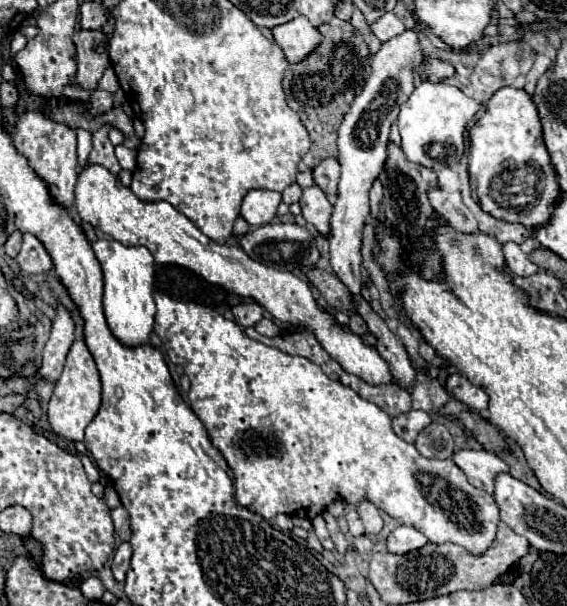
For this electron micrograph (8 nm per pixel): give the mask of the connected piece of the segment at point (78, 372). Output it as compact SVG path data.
M83 340L73 342L69 354L67 354L67 362L65 362L65 370L59 378L59 382L55 384L53 396L49 400L49 424L51 428L67 438L67 440L83 440L83 432L85 426L95 418L97 410L101 406L101 382L99 382L99 372L95 366L95 360L91 356L91 352L87 350Z

